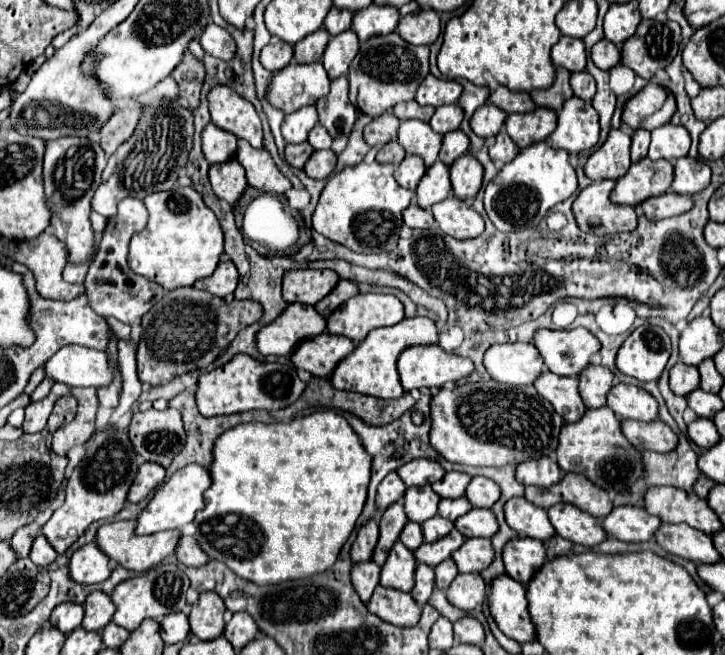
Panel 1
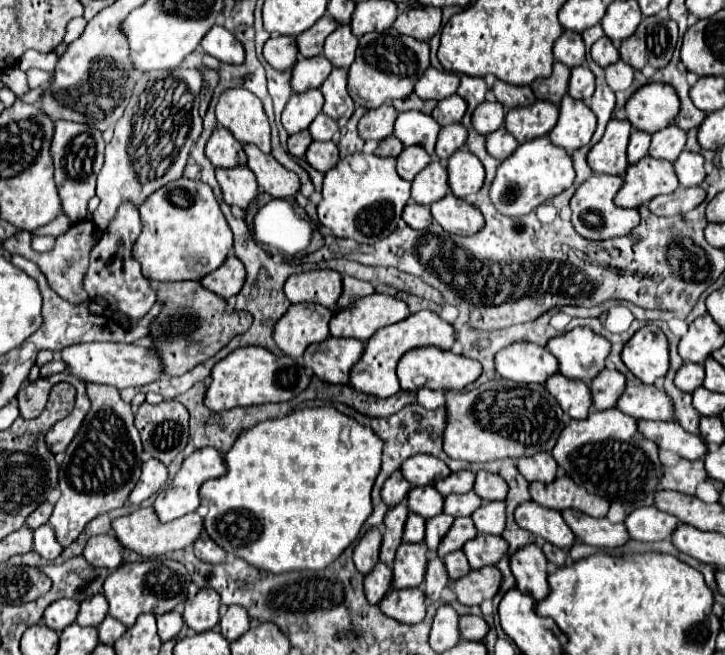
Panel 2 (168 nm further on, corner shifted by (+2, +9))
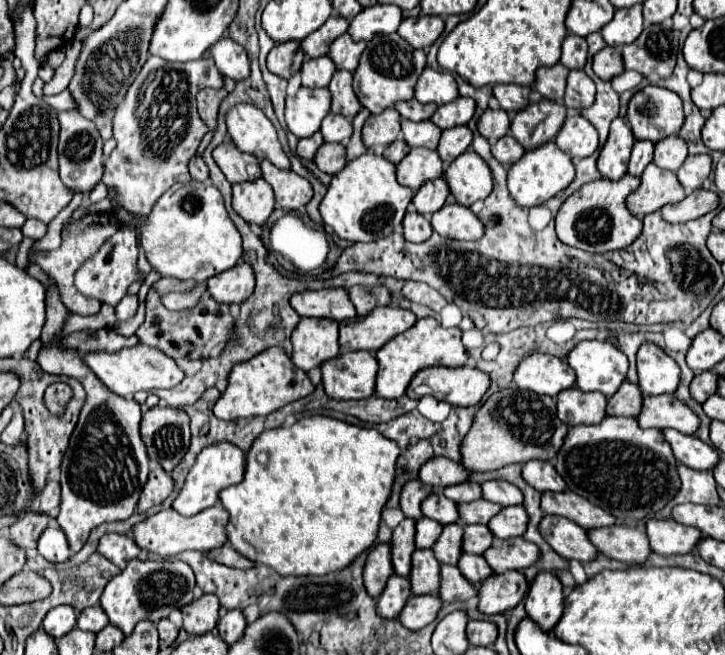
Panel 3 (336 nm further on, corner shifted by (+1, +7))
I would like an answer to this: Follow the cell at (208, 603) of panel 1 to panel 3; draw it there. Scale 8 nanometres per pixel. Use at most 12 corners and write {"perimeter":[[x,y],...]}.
{"perimeter":[[218,597],[182,607],[184,629],[202,635],[218,623]]}

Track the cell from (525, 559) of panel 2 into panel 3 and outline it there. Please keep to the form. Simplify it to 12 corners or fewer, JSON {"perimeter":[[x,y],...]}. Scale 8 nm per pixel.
{"perimeter":[[542,571],[532,581],[526,613],[552,633],[564,613],[564,587]]}

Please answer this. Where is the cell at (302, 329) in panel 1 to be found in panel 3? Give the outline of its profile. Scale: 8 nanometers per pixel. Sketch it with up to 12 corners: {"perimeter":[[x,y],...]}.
{"perimeter":[[304,317],[292,333],[302,371],[340,355],[338,323]]}

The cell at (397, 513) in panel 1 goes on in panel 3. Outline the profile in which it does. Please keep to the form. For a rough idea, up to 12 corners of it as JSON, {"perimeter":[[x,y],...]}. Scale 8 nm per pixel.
{"perimeter":[[404,519],[392,535],[396,575],[410,575],[416,521]]}

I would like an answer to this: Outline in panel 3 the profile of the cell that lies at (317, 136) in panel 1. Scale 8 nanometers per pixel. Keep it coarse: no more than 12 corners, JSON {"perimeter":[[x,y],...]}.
{"perimeter":[[330,113],[320,131],[328,143],[346,143],[352,123],[342,115]]}

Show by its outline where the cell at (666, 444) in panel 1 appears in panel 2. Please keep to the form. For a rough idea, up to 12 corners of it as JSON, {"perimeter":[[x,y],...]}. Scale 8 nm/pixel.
{"perimeter":[[637,421],[659,449],[703,459],[707,445],[677,421]]}

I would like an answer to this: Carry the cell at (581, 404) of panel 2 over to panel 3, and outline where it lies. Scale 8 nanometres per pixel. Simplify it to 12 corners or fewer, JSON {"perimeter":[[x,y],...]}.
{"perimeter":[[578,387],[558,395],[558,417],[568,425],[600,423],[604,393]]}

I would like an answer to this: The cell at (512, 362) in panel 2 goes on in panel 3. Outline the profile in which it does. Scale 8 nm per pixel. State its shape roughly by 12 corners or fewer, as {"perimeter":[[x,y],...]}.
{"perimeter":[[534,353],[518,365],[520,389],[556,397],[574,387],[564,359]]}

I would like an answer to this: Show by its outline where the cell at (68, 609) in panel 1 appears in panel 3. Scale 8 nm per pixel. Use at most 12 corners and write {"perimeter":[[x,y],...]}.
{"perimeter":[[70,605],[54,607],[44,617],[44,631],[60,639],[76,627]]}

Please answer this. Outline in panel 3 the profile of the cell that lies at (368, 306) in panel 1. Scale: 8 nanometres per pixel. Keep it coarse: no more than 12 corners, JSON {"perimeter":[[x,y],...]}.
{"perimeter":[[376,307],[340,325],[342,351],[378,351],[418,317]]}

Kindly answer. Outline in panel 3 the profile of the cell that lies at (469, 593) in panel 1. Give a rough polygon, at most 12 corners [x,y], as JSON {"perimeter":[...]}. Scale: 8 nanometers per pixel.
{"perimeter":[[520,571],[492,575],[478,585],[486,615],[514,609],[530,585]]}

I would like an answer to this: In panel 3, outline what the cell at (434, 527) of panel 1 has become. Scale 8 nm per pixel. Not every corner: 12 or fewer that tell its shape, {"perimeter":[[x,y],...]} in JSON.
{"perimeter":[[444,527],[432,547],[440,563],[458,565],[464,529]]}

